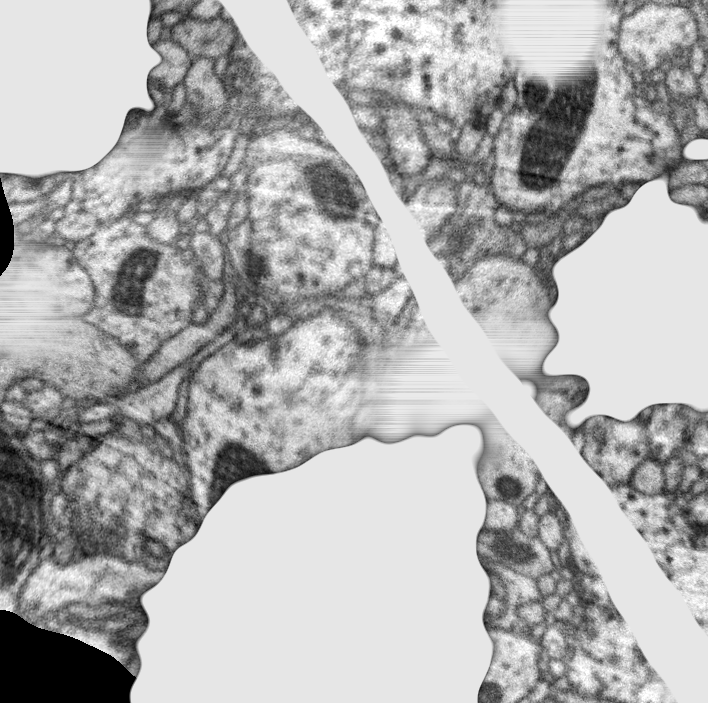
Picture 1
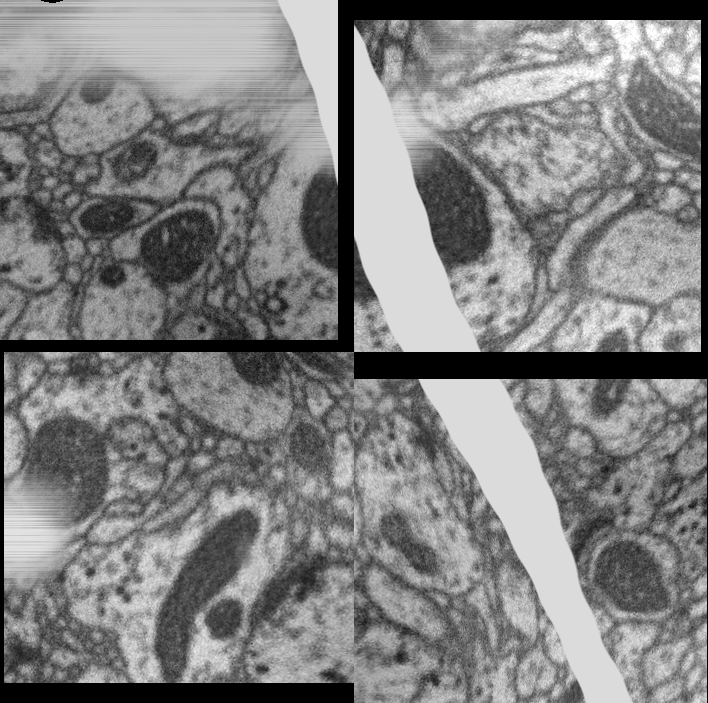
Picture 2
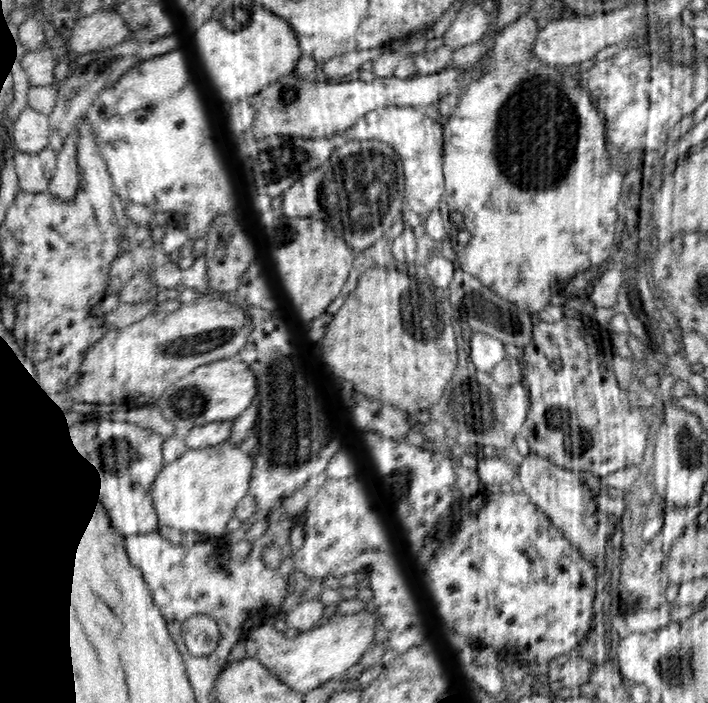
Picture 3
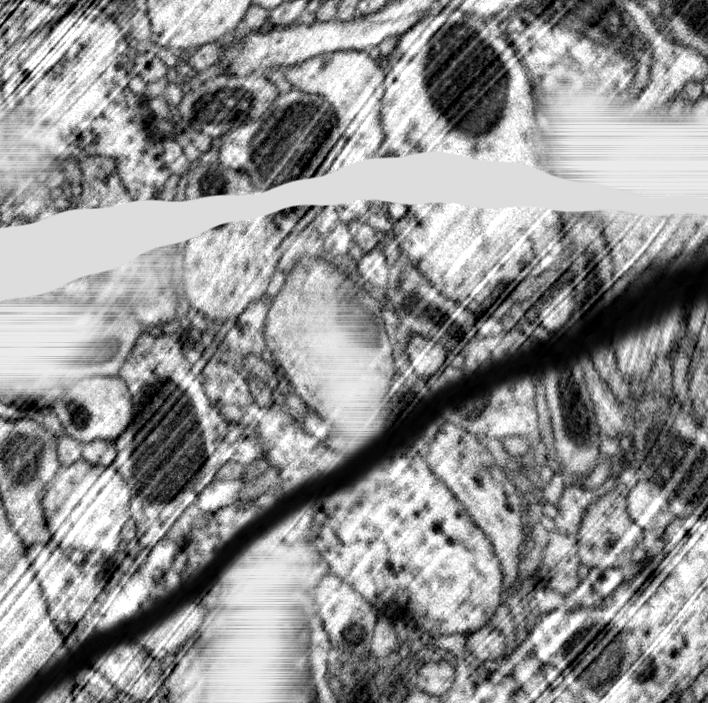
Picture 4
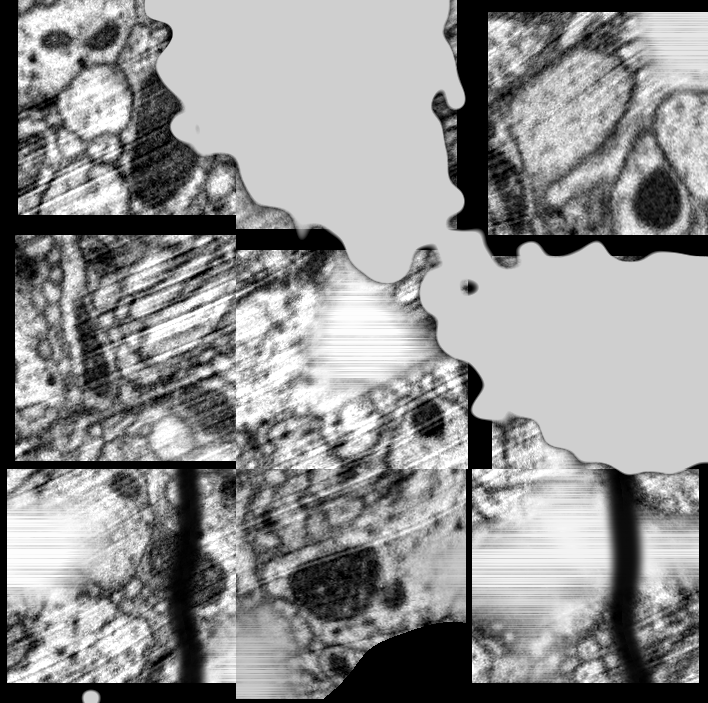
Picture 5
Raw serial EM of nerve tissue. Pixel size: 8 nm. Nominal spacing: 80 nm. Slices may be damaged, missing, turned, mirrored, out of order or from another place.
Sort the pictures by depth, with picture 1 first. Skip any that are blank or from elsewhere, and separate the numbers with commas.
1, 2, 3, 4, 5

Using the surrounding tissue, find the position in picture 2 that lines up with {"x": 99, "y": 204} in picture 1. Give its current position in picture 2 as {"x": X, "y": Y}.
{"x": 641, "y": 470}

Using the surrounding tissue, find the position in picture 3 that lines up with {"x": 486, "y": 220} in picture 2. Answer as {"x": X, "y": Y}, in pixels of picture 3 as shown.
{"x": 578, "y": 153}

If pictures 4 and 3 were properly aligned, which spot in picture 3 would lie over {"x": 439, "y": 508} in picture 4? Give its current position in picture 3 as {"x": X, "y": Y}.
{"x": 540, "y": 547}

